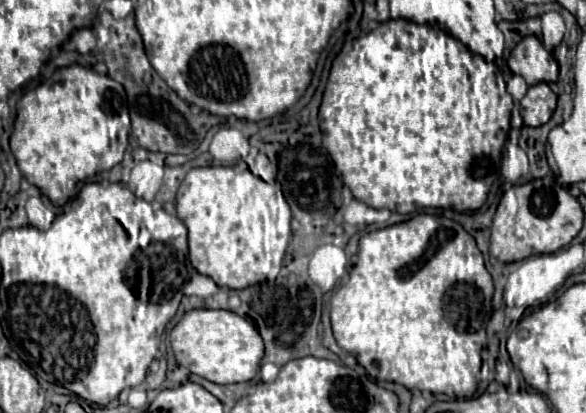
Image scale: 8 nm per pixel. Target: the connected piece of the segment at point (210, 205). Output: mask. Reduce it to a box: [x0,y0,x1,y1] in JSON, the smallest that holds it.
[176,161,292,289]

